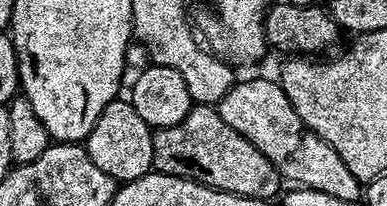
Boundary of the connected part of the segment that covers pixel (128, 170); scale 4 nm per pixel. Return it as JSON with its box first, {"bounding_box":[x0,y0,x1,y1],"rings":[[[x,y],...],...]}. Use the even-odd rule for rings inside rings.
{"bounding_box":[84,98,154,182],"rings":[[[119,98],[104,106],[96,126],[92,126],[92,130],[86,135],[84,147],[92,162],[96,162],[96,166],[100,166],[104,174],[108,174],[116,182],[125,182],[140,178],[153,169],[153,137],[154,132],[146,125],[144,118],[136,114],[129,99]]]}

